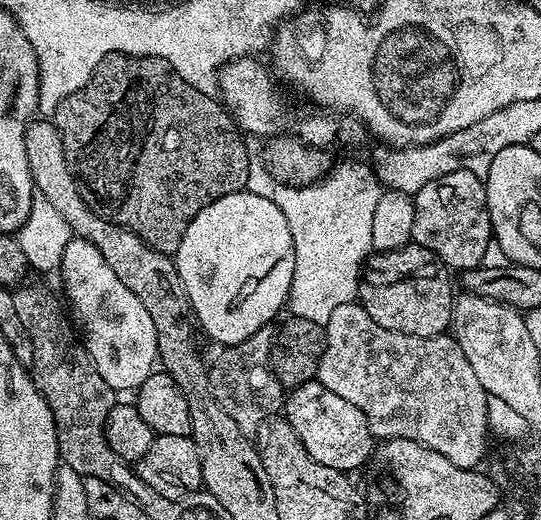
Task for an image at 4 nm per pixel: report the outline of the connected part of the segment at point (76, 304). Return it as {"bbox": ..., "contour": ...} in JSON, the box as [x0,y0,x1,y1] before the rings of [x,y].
{"bbox":[61,238,158,394],"contour":[[[72,238],[68,242],[62,255],[61,276],[62,284],[66,287],[65,299],[68,304],[70,299],[69,307],[72,309],[73,319],[80,329],[81,339],[96,370],[100,370],[100,378],[104,378],[104,382],[108,382],[108,386],[112,386],[118,394],[128,391],[129,388],[130,391],[137,390],[144,382],[144,378],[148,378],[151,372],[155,371],[158,360],[156,326],[152,326],[152,314],[148,314],[148,310],[144,310],[144,302],[140,302],[140,298],[136,298],[136,294],[132,294],[132,290],[128,290],[128,286],[124,286],[120,278],[116,278],[112,266],[104,262],[104,254],[100,254],[100,250],[92,246],[92,242],[77,238]]]}

